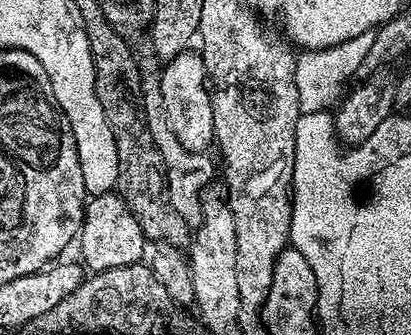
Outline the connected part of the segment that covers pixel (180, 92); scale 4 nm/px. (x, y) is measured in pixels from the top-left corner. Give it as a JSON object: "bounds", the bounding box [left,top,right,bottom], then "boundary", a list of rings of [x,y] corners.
{"bounds":[159,52,213,150],"boundary":[[[184,52],[169,60],[159,74],[159,97],[163,99],[165,116],[169,120],[169,128],[190,150],[208,149],[212,145],[213,132],[213,104],[207,69],[203,63],[202,53]]]}

